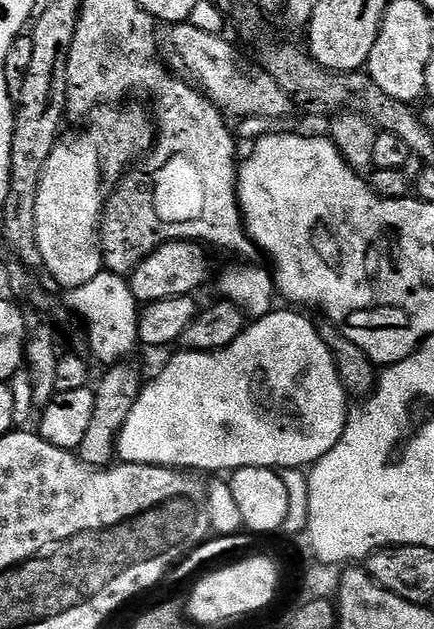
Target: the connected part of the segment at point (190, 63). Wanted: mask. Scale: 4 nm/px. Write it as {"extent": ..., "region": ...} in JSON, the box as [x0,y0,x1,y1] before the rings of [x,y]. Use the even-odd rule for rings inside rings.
{"extent":[169,23,291,119],"region":[[[174,23],[169,29],[171,51],[182,60],[183,67],[187,69],[185,72],[192,78],[193,84],[201,89],[206,98],[213,105],[217,105],[223,114],[231,118],[234,116],[234,119],[245,117],[279,119],[291,116],[290,96],[265,71],[245,73],[241,63],[238,62],[237,51],[225,41],[225,36],[200,31],[198,27],[189,23]]]}

